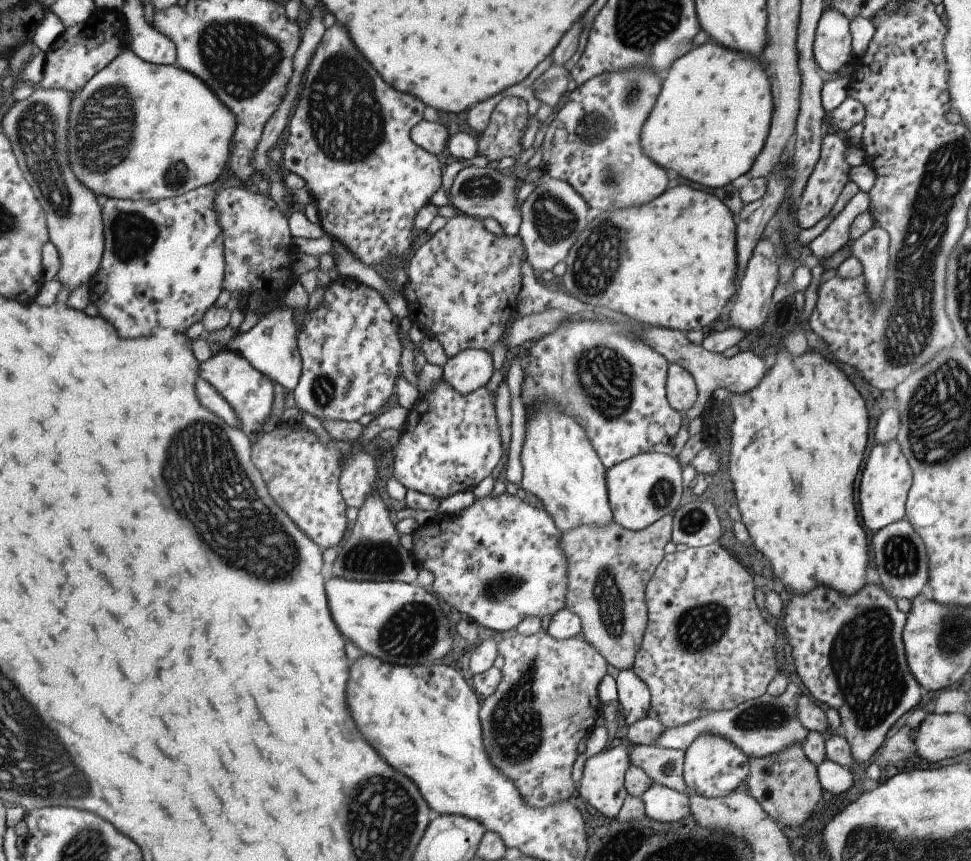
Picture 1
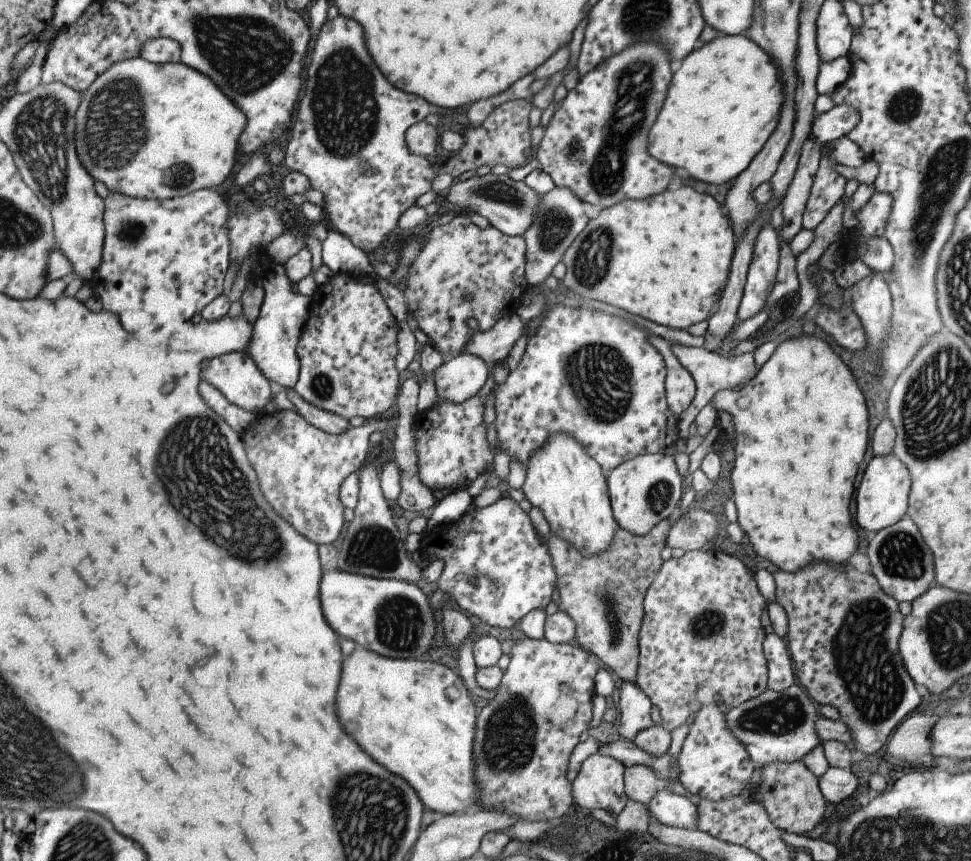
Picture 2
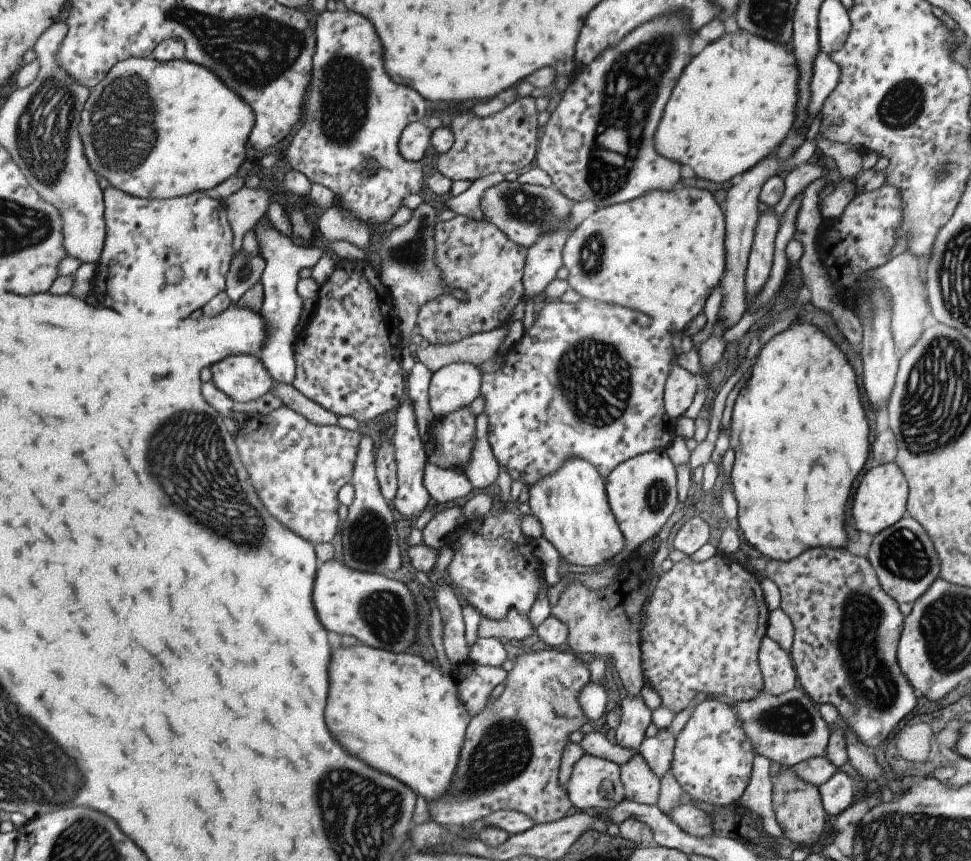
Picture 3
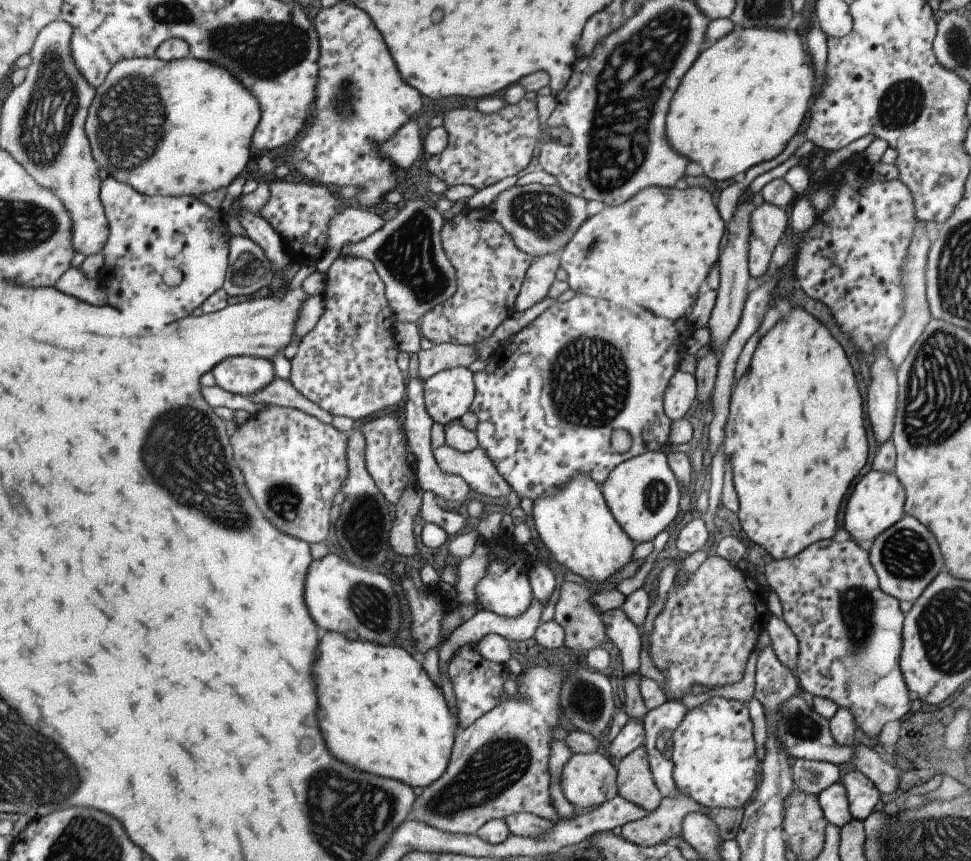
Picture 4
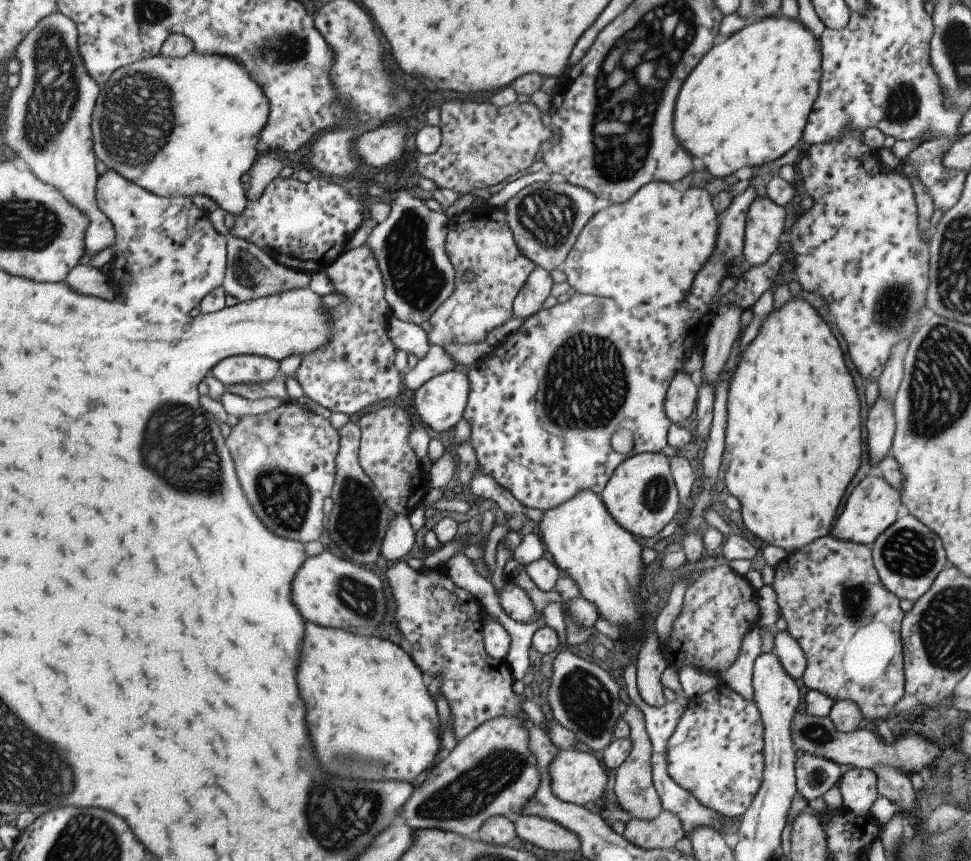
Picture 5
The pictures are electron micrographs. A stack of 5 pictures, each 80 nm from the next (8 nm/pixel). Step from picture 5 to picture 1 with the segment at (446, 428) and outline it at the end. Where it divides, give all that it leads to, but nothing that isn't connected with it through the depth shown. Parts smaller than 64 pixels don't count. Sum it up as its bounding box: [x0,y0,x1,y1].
[442,349,491,395]

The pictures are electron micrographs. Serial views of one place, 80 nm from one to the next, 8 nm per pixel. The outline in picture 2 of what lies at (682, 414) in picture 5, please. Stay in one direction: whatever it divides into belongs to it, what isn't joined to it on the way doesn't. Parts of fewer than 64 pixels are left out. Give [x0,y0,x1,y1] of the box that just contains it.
[642,328,694,417]

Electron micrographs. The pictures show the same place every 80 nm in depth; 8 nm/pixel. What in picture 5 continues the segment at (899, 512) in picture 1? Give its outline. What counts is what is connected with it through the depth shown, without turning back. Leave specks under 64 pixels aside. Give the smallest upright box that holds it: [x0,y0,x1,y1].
[827,474,899,546]

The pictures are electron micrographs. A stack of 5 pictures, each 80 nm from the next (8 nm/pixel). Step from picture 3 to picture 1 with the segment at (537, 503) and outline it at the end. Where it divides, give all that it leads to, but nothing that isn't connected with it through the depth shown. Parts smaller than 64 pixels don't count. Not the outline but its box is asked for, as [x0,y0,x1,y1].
[517,398,612,534]

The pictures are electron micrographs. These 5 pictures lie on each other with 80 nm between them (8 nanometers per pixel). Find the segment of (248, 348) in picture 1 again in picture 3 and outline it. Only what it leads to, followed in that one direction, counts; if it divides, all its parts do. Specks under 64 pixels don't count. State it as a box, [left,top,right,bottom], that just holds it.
[254,216,324,385]

